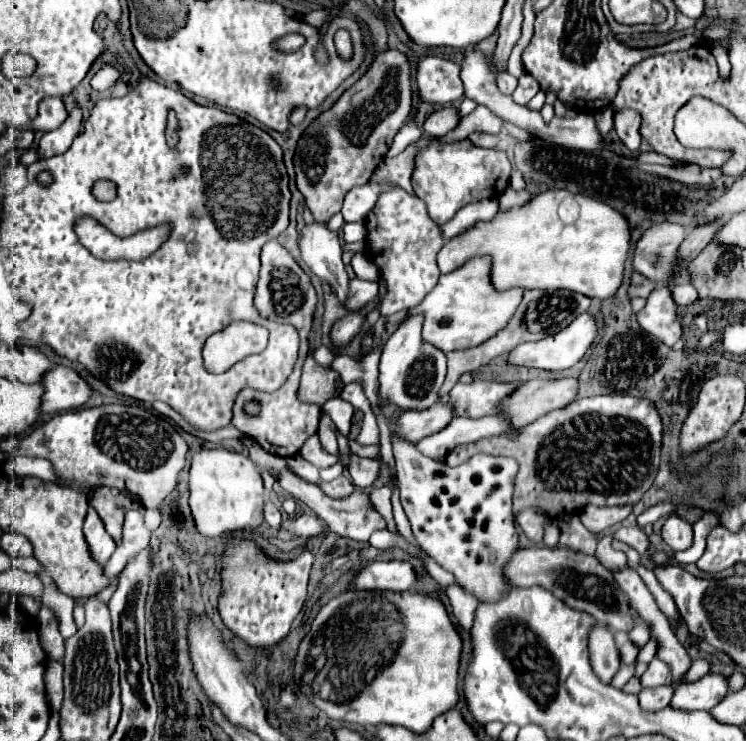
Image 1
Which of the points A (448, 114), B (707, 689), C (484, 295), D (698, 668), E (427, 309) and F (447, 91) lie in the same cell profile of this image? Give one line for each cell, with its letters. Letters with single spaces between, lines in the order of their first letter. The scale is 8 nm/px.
A
B
C E
D
F

